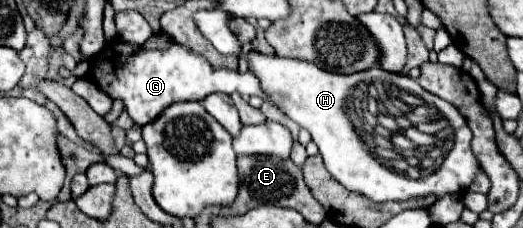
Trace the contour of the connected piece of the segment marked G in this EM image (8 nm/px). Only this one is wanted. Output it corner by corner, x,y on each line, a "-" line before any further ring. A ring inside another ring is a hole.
122,38
106,42
90,68
88,78
108,98
122,100
128,116
136,126
152,122
164,108
174,102
200,102
212,92
240,92
242,96
264,98
260,86
256,84
256,76
252,76
250,72
226,68
216,70
202,54
176,42
172,42
172,46
166,50
146,50
134,42
124,42

